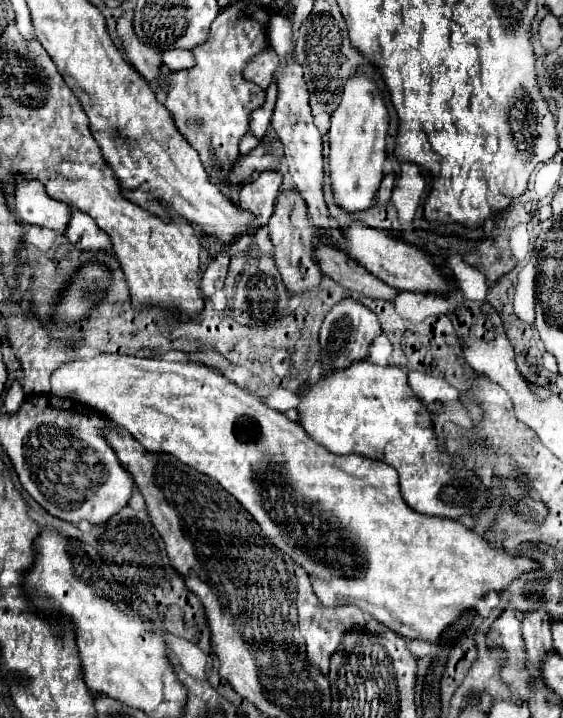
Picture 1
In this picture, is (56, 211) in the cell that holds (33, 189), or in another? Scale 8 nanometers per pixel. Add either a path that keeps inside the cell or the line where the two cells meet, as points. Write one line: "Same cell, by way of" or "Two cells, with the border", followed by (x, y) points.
Same cell, by way of (33, 199)

